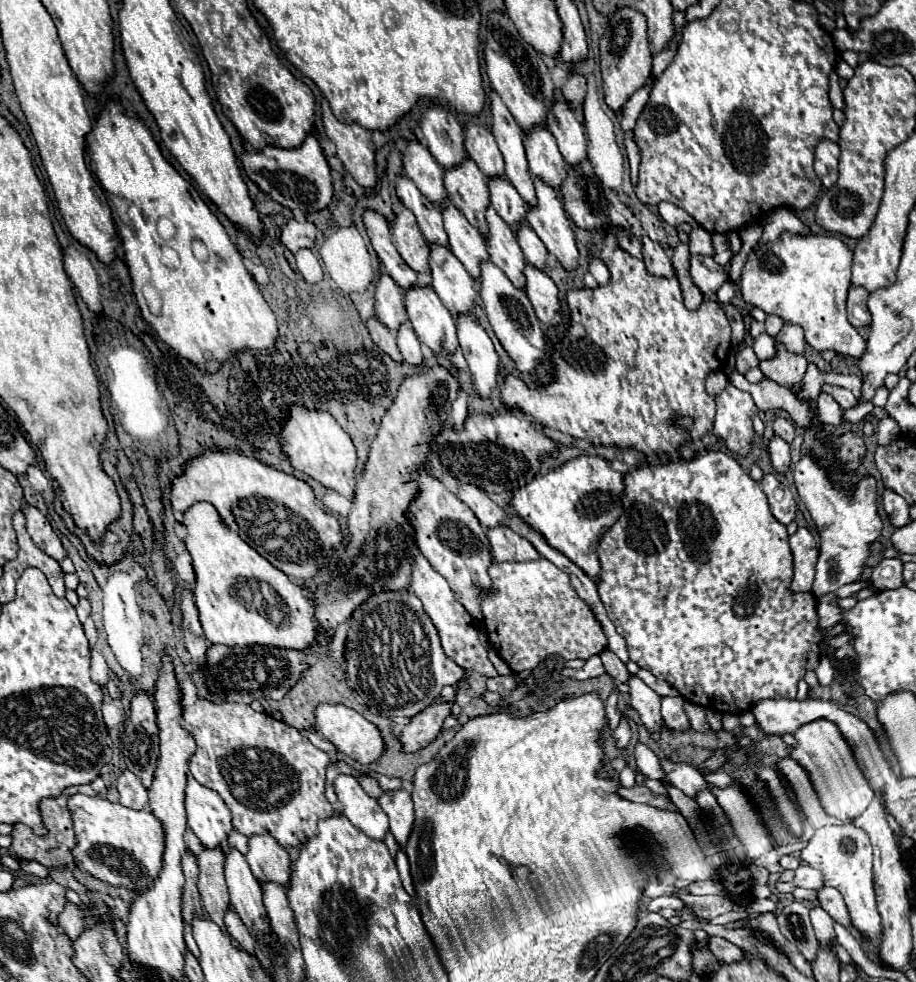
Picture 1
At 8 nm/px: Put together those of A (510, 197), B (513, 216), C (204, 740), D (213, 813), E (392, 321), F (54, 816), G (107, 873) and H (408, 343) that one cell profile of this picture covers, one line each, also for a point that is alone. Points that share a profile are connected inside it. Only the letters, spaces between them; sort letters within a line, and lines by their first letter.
A B
C
D
E
F
G
H

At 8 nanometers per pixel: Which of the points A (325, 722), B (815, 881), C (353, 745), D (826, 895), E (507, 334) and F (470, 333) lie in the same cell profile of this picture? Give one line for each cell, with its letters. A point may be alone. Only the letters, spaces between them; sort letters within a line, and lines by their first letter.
A C
B
D
E
F

